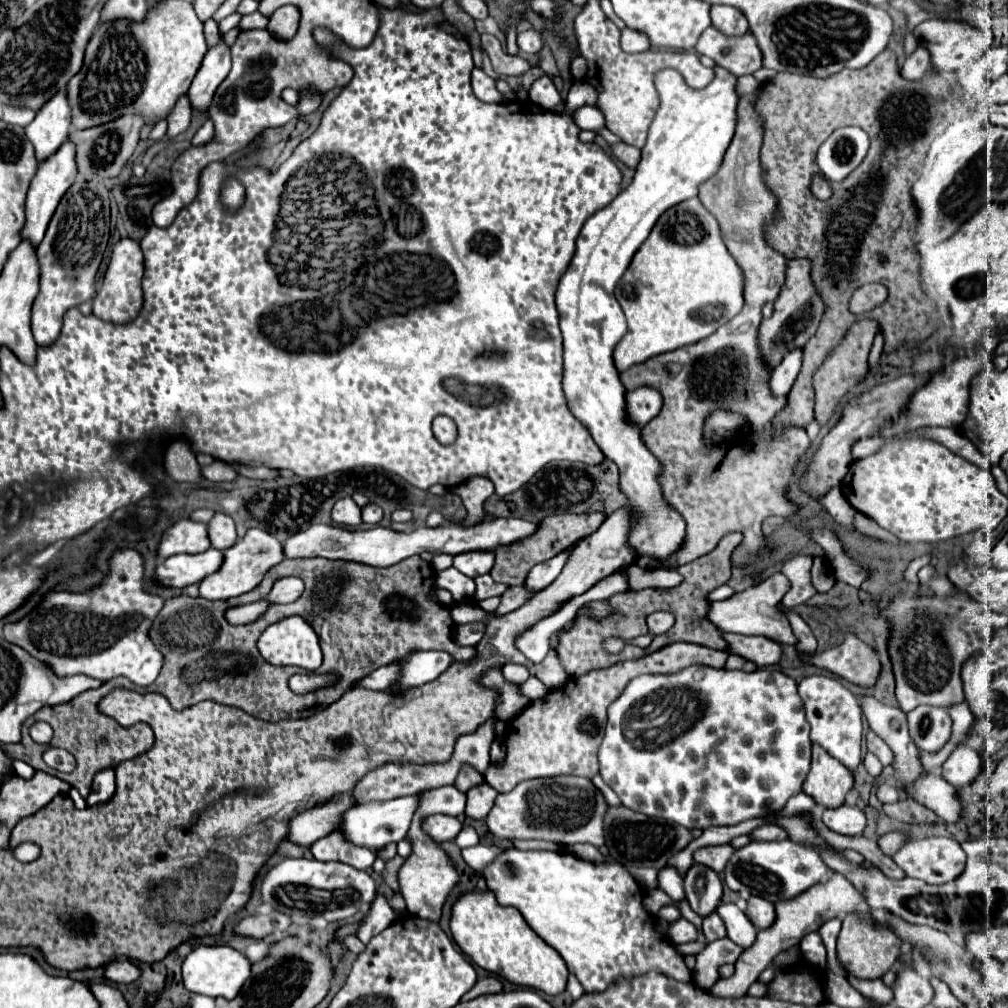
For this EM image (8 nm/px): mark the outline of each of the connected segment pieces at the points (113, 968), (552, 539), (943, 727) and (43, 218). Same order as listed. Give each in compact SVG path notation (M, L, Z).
M115 960L107 964L105 976L117 984L131 984L141 976L141 968L131 960Z
M589 512L589 514L555 514L555 516L547 516L539 522L537 530L523 538L517 540L513 544L505 544L501 546L501 552L497 552L497 564L493 566L493 580L497 584L505 584L505 586L523 586L527 580L529 570L543 562L553 558L553 554L559 554L563 550L563 542L567 542L567 538L581 538L579 534L591 534L595 532L601 522L605 520L605 516L601 512Z
M917 706L907 714L909 732L919 750L935 752L945 746L951 736L951 716L945 708L937 706Z
M65 140L61 144L61 148L51 154L37 170L35 178L31 180L31 186L29 186L29 194L27 194L27 206L25 206L25 212L27 212L27 222L25 222L25 232L23 232L23 238L29 238L33 244L39 244L43 240L43 234L45 234L45 228L61 200L61 196L69 190L69 186L75 182L75 176L77 176L77 160L75 160L75 154L77 154L77 146L71 142L71 140Z

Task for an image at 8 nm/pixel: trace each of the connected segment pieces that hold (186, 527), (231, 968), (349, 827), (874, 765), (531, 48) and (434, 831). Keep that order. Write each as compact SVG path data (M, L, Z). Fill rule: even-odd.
M179 520L165 530L159 544L159 556L169 558L181 552L199 554L209 548L211 548L211 540L205 524L199 524L193 520Z
M199 946L183 962L183 984L189 992L205 994L211 998L223 996L227 1000L235 998L243 984L251 978L249 958L231 946Z
M413 794L413 796L401 796L395 800L385 800L385 802L373 802L373 804L359 804L353 806L349 812L345 812L345 822L341 826L341 830L345 832L345 836L357 844L357 846L367 846L367 848L383 848L389 842L399 842L407 836L409 830L409 822L419 806L421 796Z
M867 752L865 760L863 760L863 766L867 768L867 772L869 772L871 776L879 776L879 772L883 770L883 766L881 766L879 758L877 758L873 752Z
M527 30L517 36L517 46L525 54L537 54L543 48L543 32L541 30Z
M433 814L433 816L427 816L425 820L421 820L421 828L435 842L445 842L445 840L455 840L455 836L461 830L461 822L453 816Z

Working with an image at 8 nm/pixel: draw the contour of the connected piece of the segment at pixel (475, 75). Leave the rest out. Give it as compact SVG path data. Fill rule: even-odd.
M473 68L471 72L471 82L473 82L473 92L479 96L483 102L501 102L503 94L493 86L493 78L489 78L481 68Z

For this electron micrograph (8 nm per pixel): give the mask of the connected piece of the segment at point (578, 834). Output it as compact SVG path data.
M555 776L521 782L511 792L499 794L485 822L497 838L535 838L567 846L589 842L593 846L603 846L603 822L607 810L609 804L605 796L589 778Z

